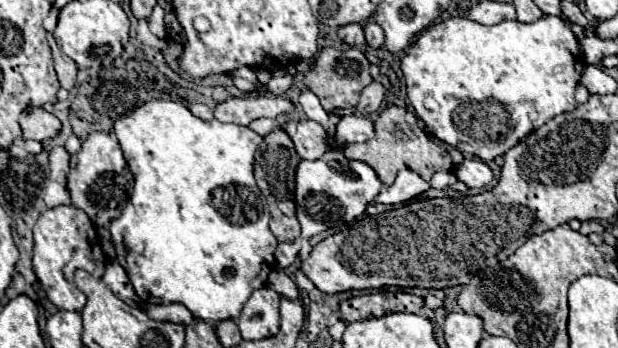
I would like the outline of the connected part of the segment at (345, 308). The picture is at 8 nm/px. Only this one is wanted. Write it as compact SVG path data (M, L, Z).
M375 291L359 297L351 297L339 305L343 321L361 321L369 317L381 317L387 313L421 313L423 299L407 291Z

